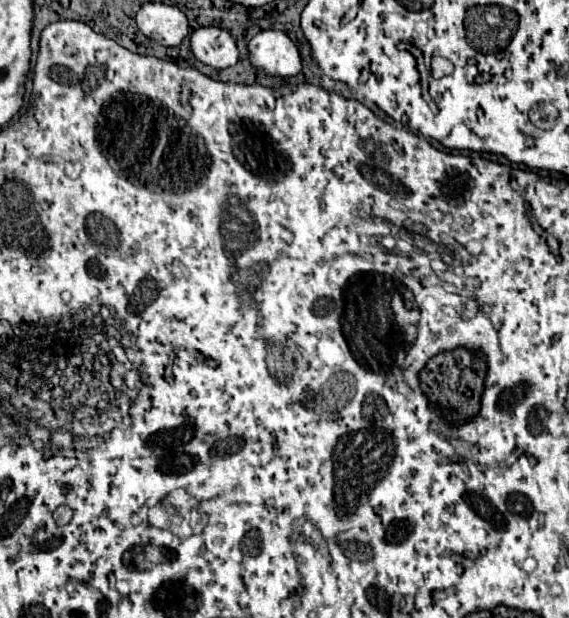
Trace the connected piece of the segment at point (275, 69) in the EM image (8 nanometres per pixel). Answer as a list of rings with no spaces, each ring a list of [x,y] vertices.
[[[262,30],[248,42],[250,62],[266,76],[296,76],[302,68],[296,44],[278,30]]]

